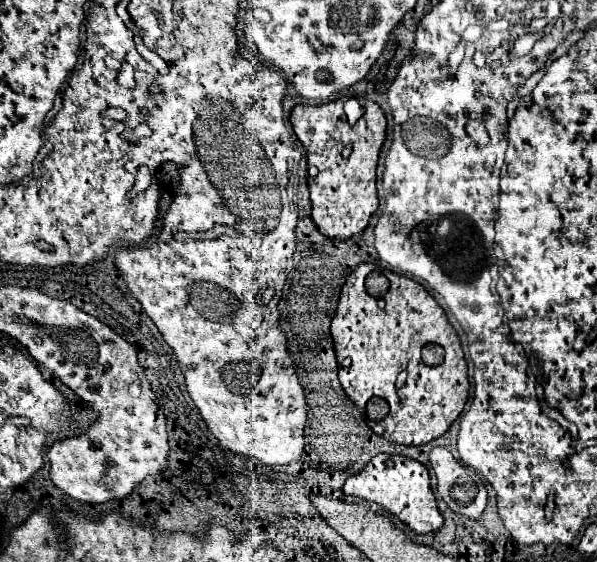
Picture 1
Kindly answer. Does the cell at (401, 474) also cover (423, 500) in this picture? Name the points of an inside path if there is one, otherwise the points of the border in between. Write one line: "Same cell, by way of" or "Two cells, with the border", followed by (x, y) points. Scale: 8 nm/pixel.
Same cell, by way of (411, 483)

